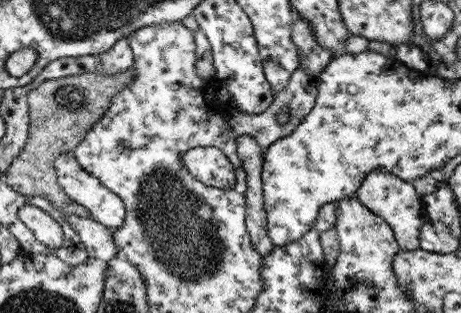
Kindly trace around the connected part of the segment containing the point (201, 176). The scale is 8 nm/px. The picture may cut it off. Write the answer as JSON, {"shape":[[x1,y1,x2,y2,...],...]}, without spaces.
{"shape":[[196,147,182,158,185,167,197,181,217,189,231,189,236,181,236,171,229,158,216,147]]}

